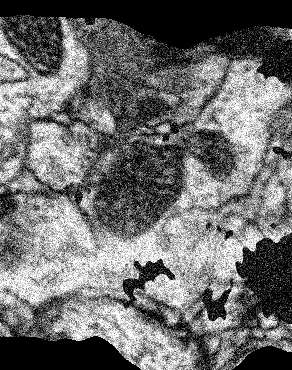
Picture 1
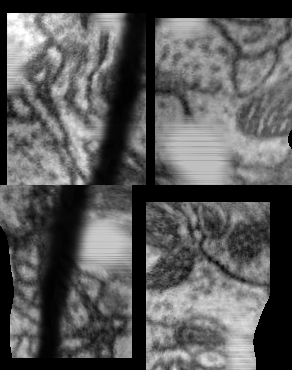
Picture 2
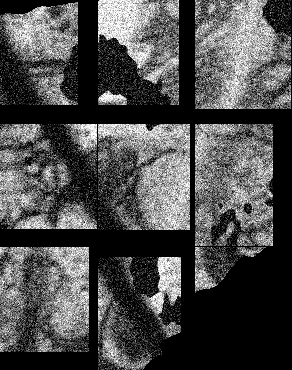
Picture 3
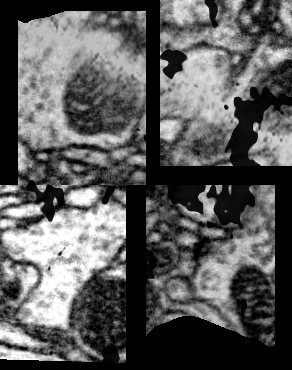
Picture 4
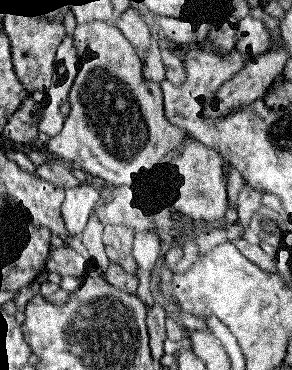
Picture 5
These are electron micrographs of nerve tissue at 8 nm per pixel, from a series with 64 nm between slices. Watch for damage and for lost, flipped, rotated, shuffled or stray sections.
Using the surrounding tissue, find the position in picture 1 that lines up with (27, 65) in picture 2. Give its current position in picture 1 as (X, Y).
(10, 325)

